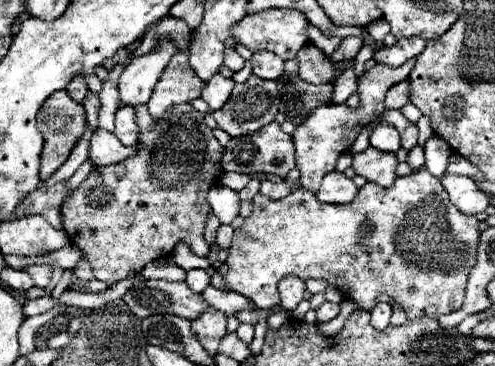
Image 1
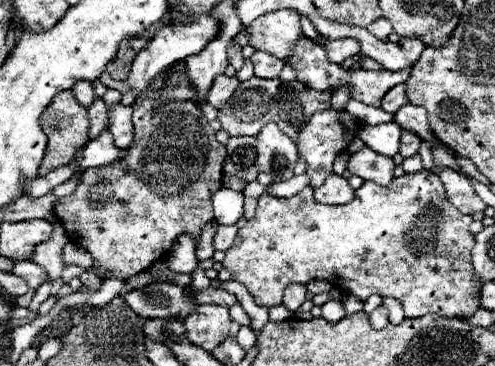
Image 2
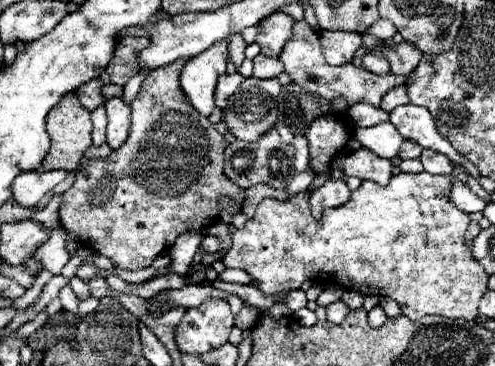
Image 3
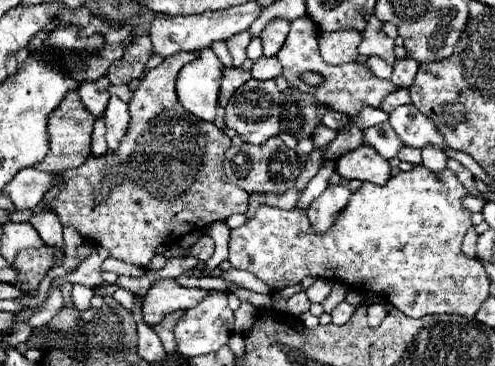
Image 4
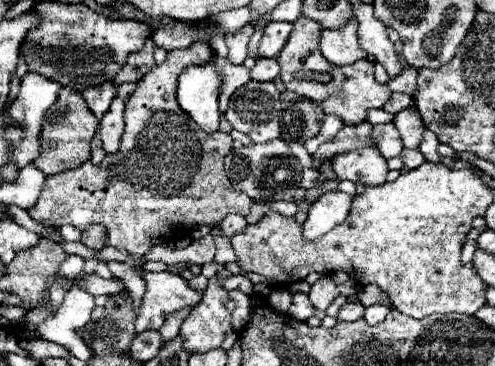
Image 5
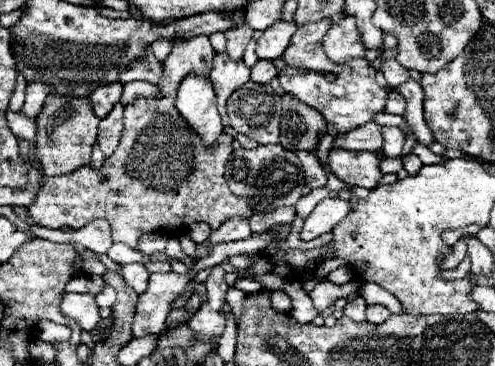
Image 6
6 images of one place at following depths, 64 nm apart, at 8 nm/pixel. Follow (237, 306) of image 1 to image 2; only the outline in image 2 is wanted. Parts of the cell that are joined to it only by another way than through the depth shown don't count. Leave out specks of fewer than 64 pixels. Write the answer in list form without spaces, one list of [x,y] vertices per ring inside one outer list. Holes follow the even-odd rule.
[[[210,286],[206,290],[198,290],[196,298],[200,300],[200,304],[218,304],[218,306],[226,306],[226,308],[232,308],[238,302],[238,298],[234,294],[222,290],[222,288],[214,288],[214,286]]]

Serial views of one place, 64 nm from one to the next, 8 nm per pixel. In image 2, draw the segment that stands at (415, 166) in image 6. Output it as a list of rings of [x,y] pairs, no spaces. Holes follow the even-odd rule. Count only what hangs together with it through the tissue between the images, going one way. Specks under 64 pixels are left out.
[[[402,130],[402,146],[400,146],[400,154],[404,158],[412,156],[418,152],[418,146],[420,146],[420,138],[416,132],[412,130]]]

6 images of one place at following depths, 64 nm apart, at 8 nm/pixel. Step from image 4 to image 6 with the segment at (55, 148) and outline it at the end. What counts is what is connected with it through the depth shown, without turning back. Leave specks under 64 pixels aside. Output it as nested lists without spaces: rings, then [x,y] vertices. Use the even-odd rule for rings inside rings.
[[[52,94],[48,98],[48,104],[42,108],[40,118],[36,118],[36,152],[38,162],[46,176],[58,176],[68,174],[80,166],[90,164],[90,152],[92,144],[96,142],[100,118],[94,114],[88,98],[78,96],[60,96]]]

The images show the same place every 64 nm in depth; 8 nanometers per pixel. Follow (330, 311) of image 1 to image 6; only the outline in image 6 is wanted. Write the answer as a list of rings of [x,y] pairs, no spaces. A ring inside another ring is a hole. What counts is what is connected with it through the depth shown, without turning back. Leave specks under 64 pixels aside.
[[[360,296],[354,298],[354,300],[350,300],[350,302],[346,304],[346,308],[344,308],[344,316],[350,318],[350,320],[356,320],[356,322],[366,320],[366,318],[364,318],[364,312],[366,312],[366,302],[364,302]]]

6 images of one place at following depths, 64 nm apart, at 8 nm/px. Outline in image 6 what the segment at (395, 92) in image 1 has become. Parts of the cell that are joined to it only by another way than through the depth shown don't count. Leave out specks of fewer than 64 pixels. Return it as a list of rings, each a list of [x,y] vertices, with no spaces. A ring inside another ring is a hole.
[[[390,92],[384,110],[390,112],[390,114],[404,114],[404,108],[406,108],[406,100],[404,100],[404,96],[400,96],[398,92]]]

